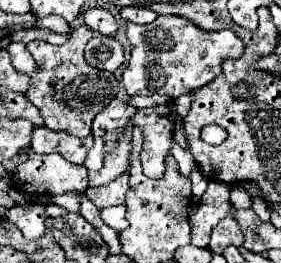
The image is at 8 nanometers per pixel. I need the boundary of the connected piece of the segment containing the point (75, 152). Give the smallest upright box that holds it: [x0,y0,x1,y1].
[30,128,94,164]

